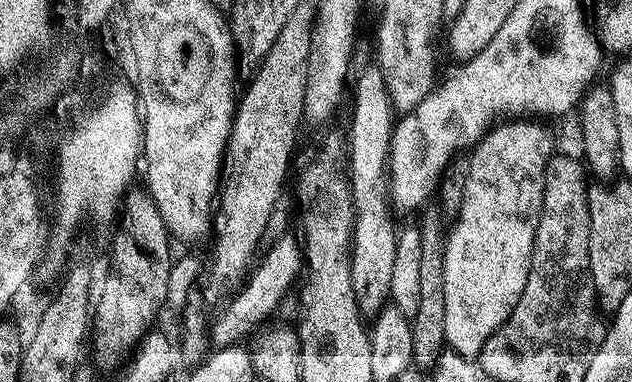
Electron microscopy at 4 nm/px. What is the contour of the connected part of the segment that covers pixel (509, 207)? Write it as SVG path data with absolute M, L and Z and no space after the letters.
M506 119L501 123L495 124L477 145L473 146L469 154L470 166L468 167L468 183L464 183L464 199L458 208L457 217L453 218L452 224L448 229L446 238L446 258L444 259L444 335L446 336L446 345L453 352L458 353L467 359L477 358L482 352L484 343L497 331L502 324L509 319L520 295L524 291L524 283L528 283L528 271L532 263L534 254L534 236L538 220L542 214L542 200L544 199L544 183L546 182L546 168L550 165L550 158L555 156L554 137L545 129L542 124L534 119Z

